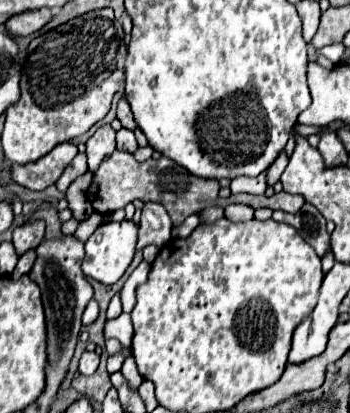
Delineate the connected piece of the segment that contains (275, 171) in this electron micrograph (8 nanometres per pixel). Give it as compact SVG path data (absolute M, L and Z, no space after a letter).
M281 152L279 160L277 160L275 164L271 164L271 168L269 168L269 172L267 172L267 186L273 186L275 182L279 182L285 166L287 166L287 156L285 156L285 152Z

